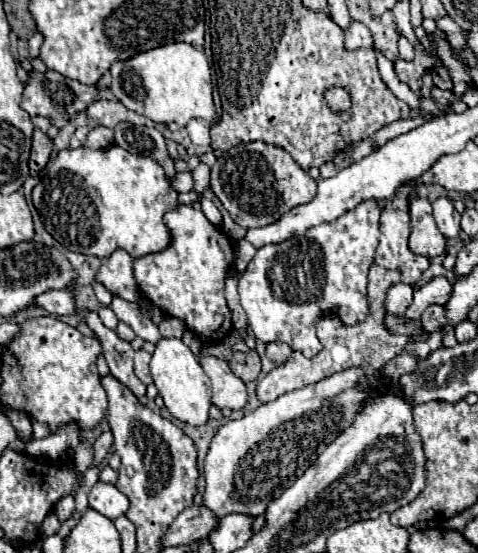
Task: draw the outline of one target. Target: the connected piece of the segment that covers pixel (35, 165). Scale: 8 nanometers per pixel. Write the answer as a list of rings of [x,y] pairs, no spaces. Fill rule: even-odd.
[[[35,129],[33,131],[33,149],[31,149],[31,157],[29,157],[31,175],[37,175],[47,165],[51,151],[53,151],[53,141],[41,129]]]

